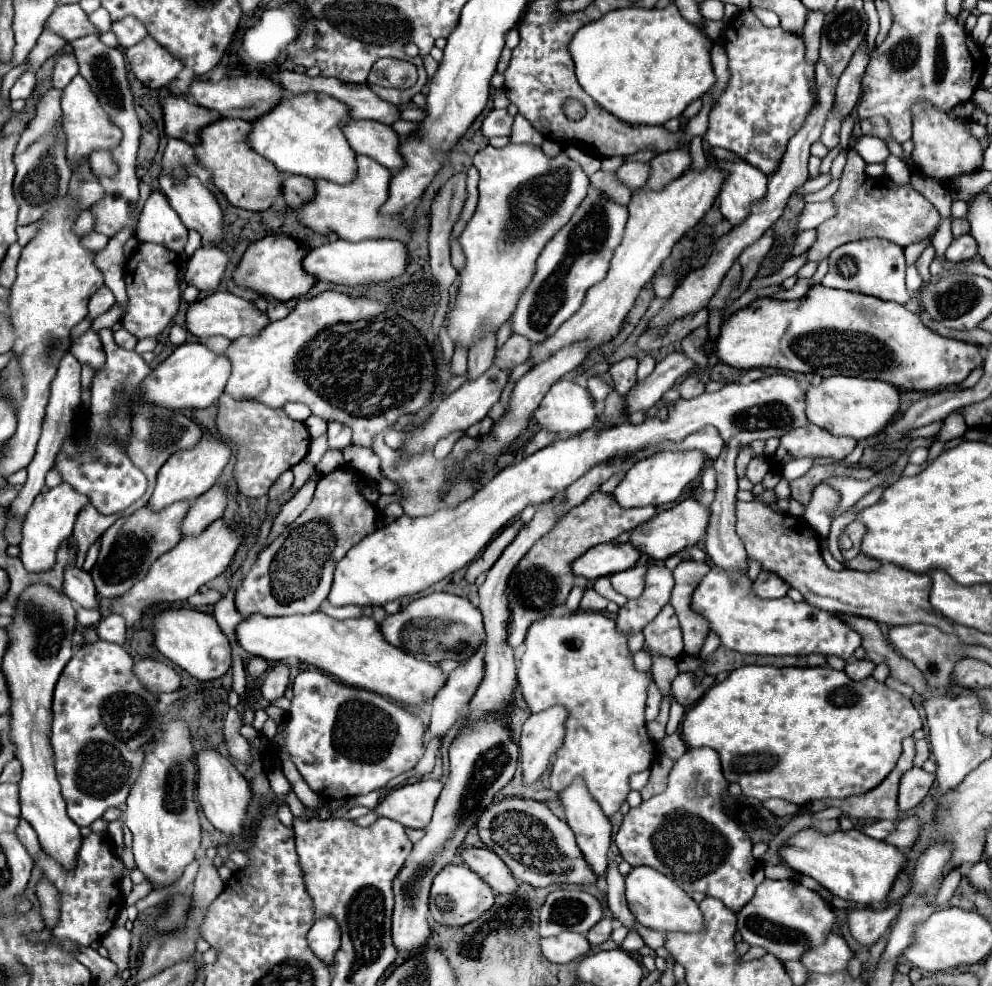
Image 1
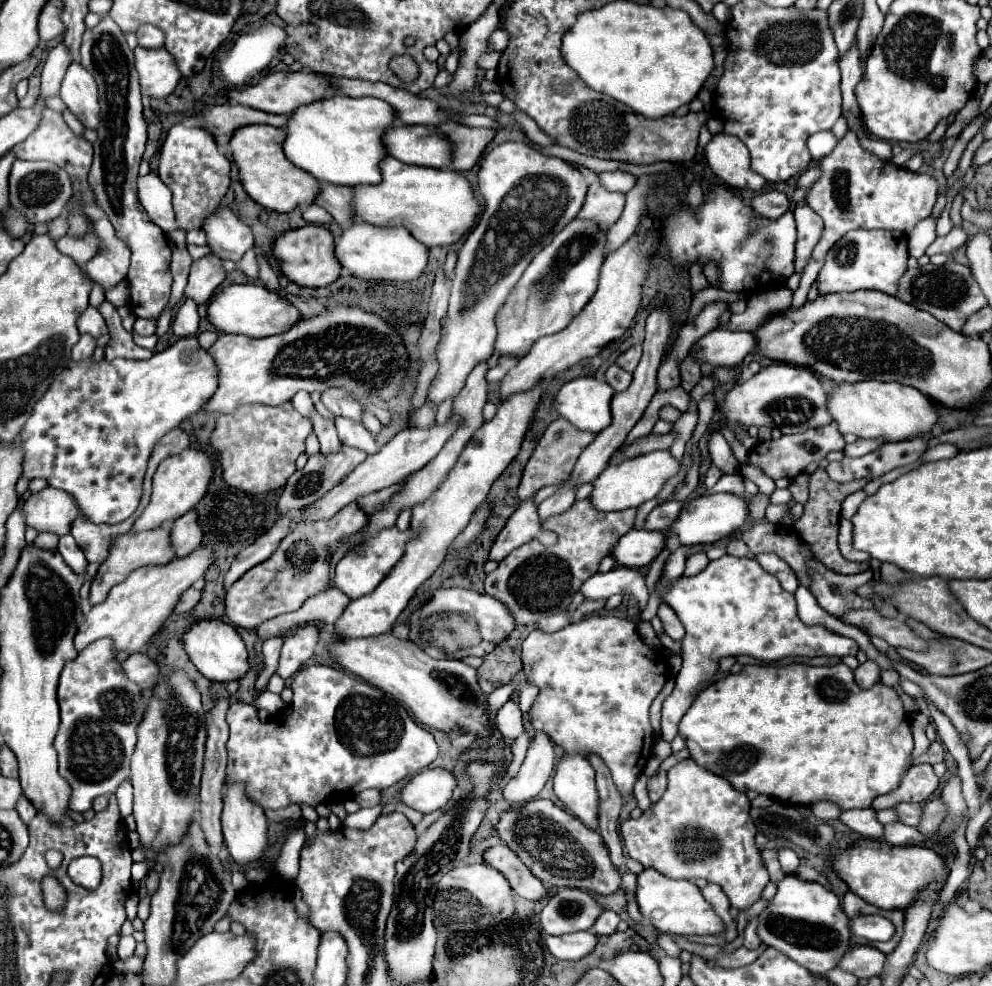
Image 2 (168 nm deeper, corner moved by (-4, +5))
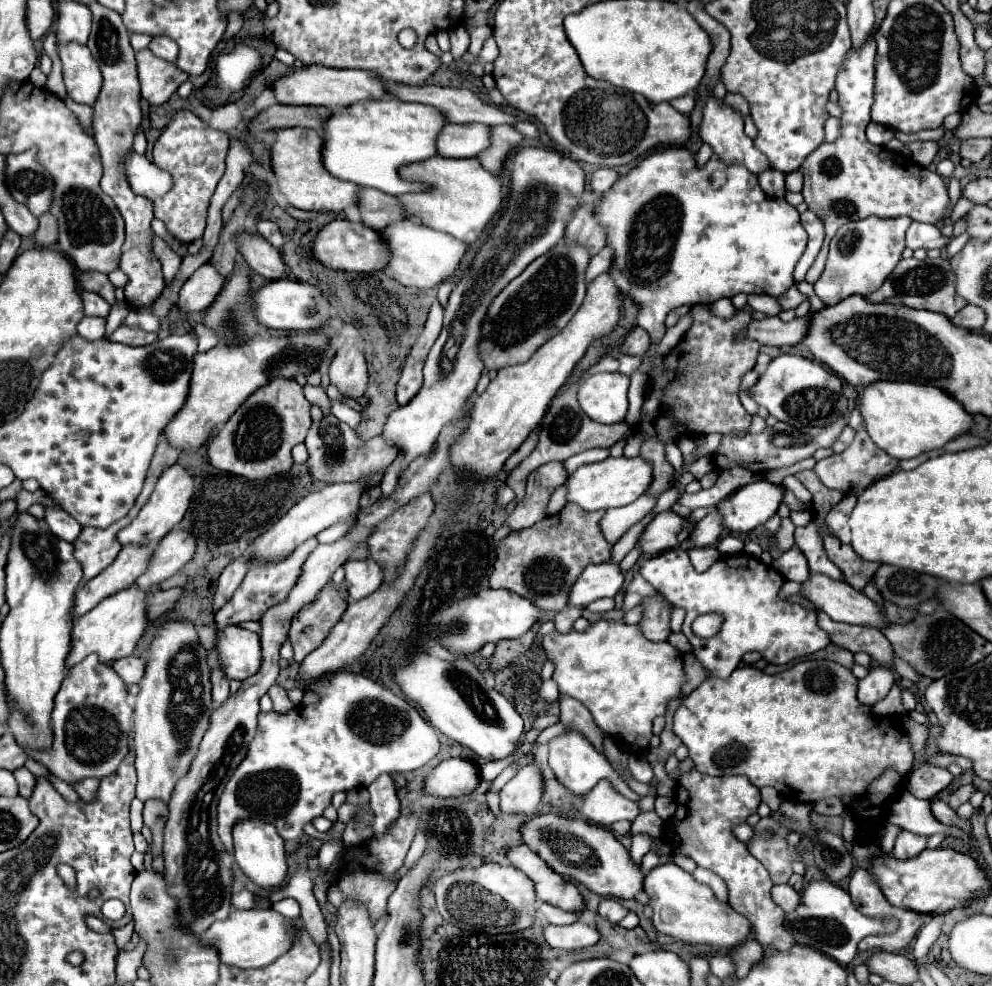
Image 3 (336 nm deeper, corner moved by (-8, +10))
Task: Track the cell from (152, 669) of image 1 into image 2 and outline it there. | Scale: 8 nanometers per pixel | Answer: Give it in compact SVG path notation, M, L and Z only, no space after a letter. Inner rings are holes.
M133 653L127 661L123 661L123 671L131 681L135 681L141 689L155 687L161 679L159 667L153 659L149 659L145 653Z

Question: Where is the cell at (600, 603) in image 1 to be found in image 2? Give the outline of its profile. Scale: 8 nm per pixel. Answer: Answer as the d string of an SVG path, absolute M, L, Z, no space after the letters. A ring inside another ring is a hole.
M585 599L581 605L579 605L579 613L581 615L591 615L591 613L597 613L605 607L605 601L591 601L591 599Z

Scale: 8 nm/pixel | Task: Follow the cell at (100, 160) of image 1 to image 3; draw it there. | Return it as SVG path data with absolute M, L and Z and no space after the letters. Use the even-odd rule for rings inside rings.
M65 98L65 104L67 104L67 108L69 110L73 110L75 114L77 114L77 118L79 118L79 122L83 124L83 128L87 128L87 132L89 134L93 134L91 132L91 118L93 118L93 106L87 106L87 104L77 104L73 98Z

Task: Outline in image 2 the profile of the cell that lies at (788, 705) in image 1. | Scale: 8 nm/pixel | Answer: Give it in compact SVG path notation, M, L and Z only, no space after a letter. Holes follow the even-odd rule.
M791 663L785 667L779 665L745 665L739 673L729 673L721 679L717 679L715 683L711 683L707 689L703 689L697 699L693 701L693 705L689 707L689 711L683 715L681 723L679 723L679 733L685 737L687 741L687 749L691 753L691 757L707 767L709 771L721 775L723 779L727 779L735 789L739 791L747 791L753 789L759 795L766 795L781 801L781 803L789 803L789 805L813 805L815 801L823 801L829 799L833 803L837 803L843 811L847 809L867 809L871 807L873 799L885 793L891 793L893 789L899 787L901 777L907 773L909 769L909 755L913 751L913 727L911 721L903 709L903 703L899 699L899 695L883 685L883 683L875 683L871 689L861 689L855 681L853 681L853 673L847 665L839 663L835 667L811 667L811 665L803 665L803 663Z

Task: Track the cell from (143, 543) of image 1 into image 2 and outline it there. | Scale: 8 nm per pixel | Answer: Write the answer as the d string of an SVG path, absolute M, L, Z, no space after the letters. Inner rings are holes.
M157 527L157 529L151 529L151 531L141 531L141 533L129 531L125 535L115 537L109 545L107 559L101 563L97 577L91 583L91 595L89 595L91 605L105 601L111 587L123 583L129 577L131 571L135 571L139 567L147 567L147 565L165 565L173 559L175 559L175 549L173 549L173 543L171 543L169 527Z

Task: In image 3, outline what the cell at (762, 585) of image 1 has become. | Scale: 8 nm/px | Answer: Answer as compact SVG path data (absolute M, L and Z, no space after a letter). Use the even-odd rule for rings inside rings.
M793 546L791 550L787 550L787 552L775 562L775 570L781 572L787 580L801 582L801 580L807 578L809 566L807 566L805 554L803 554L797 546Z

